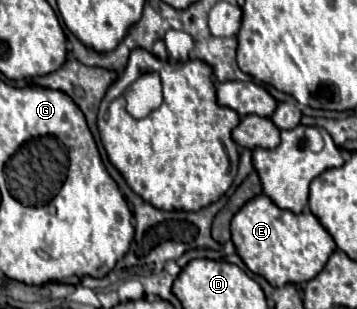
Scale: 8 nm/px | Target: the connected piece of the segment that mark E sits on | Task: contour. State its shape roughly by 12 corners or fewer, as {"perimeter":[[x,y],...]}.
{"perimeter":[[260,194],[232,218],[244,264],[274,286],[312,280],[336,250],[312,212]]}

